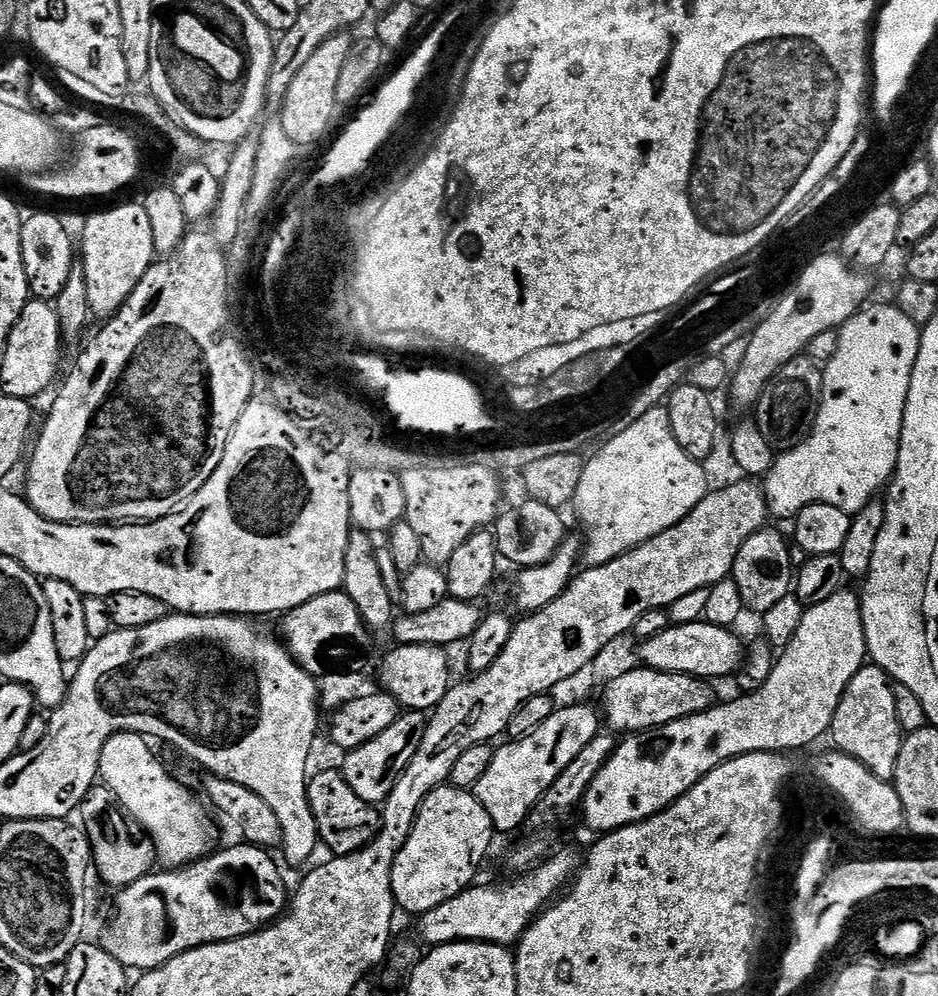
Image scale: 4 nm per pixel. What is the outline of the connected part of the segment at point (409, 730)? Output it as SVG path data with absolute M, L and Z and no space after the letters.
M405 711L396 719L396 728L385 730L383 734L378 734L378 738L358 746L343 757L344 777L354 794L358 794L358 798L362 798L367 804L383 805L390 790L394 790L396 779L406 770L406 766L410 766L410 758L414 758L422 742L425 723L425 713Z

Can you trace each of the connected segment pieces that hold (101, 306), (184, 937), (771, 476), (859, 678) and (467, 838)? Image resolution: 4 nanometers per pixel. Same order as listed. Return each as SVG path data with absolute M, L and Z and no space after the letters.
M143 203L120 204L117 208L108 208L105 212L94 213L84 224L84 257L82 257L93 317L115 316L128 301L130 294L134 294L138 282L142 282L146 270L150 270L157 256L158 253L154 246L154 230L150 228L150 218L146 214Z
M239 843L229 852L217 851L197 860L196 880L188 873L191 871L184 870L177 875L168 870L163 873L165 876L149 874L123 889L117 895L120 897L112 921L98 937L100 947L125 970L137 968L137 973L143 974L161 968L170 958L191 948L259 932L279 920L290 900L289 893L284 893L281 865L272 861L271 851L251 843Z
M888 302L888 304L876 304L873 308L871 306L861 308L838 331L840 333L838 350L834 350L834 358L830 358L828 363L823 365L822 368L824 389L820 395L820 405L818 406L816 421L812 427L812 433L798 446L781 451L775 457L768 475L763 477L762 491L768 504L769 513L774 518L776 516L778 518L788 518L788 520L795 519L795 516L808 504L838 506L838 510L842 510L843 512L849 514L858 513L871 500L877 499L881 495L882 489L891 481L892 474L896 470L898 450L900 449L900 435L902 434L902 418L906 410L906 398L910 394L910 374L914 374L914 362L918 362L918 346L920 345L920 334L922 331L921 325L910 322L910 318L906 318L906 314L902 314L902 310L896 307L895 303Z
M865 666L854 674L846 694L838 702L838 710L832 719L830 737L839 751L862 762L880 780L891 781L896 775L898 754L904 745L905 733L898 726L898 713L894 710L893 681L881 668Z
M441 786L433 790L422 802L416 815L414 826L402 846L402 850L394 858L392 867L392 898L397 909L415 914L423 914L442 906L450 898L454 898L464 889L473 887L476 871L484 864L488 851L492 848L494 829L490 822L490 814L478 802L478 798L467 788Z

